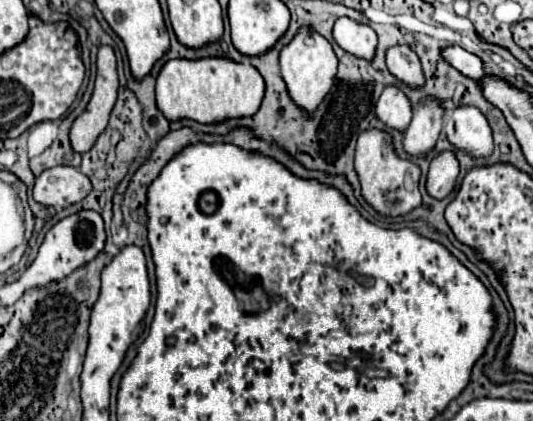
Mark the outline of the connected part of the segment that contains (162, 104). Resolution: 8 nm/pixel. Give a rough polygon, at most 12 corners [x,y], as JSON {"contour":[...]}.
{"contour":[[223,57],[167,61],[157,109],[167,121],[251,117],[265,81]]}

